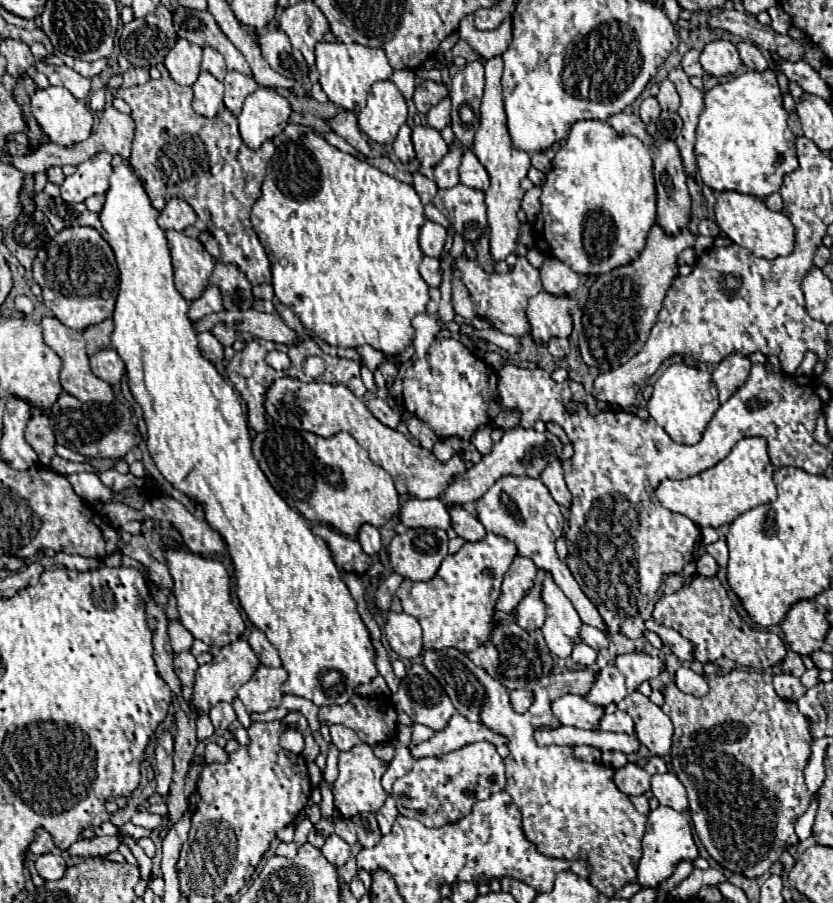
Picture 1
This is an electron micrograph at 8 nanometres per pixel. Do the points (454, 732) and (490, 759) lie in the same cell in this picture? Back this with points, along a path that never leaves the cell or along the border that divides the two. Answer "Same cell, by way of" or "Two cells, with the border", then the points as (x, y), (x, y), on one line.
Two cells, with the border (415, 759), (447, 754), (474, 742), (490, 741), (496, 747)

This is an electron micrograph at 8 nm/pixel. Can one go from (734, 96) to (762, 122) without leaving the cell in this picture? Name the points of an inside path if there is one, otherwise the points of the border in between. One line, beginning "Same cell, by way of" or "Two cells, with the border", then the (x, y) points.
Same cell, by way of (746, 110)

